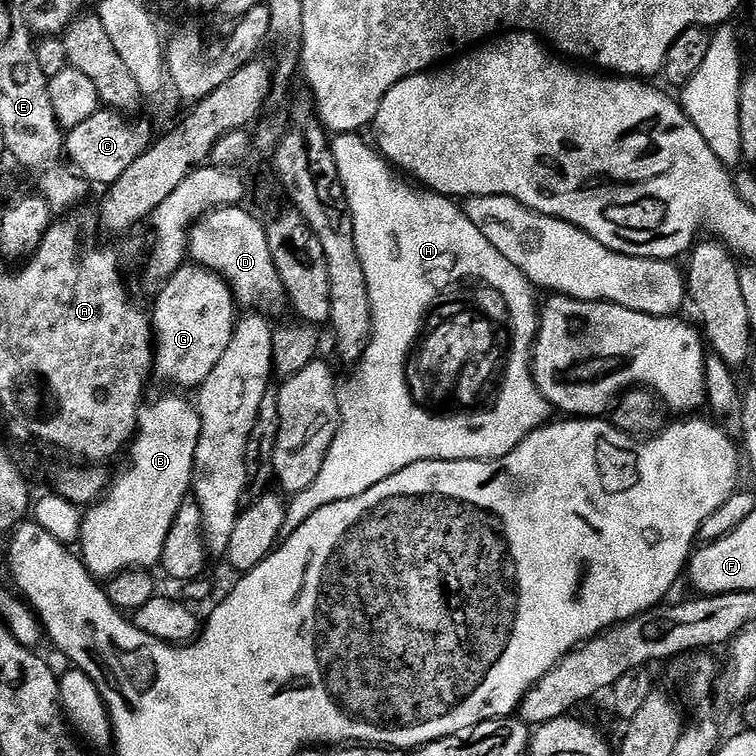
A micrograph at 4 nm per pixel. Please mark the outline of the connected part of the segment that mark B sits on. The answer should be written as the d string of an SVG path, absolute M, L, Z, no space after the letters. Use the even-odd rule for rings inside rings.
M164 396L145 407L138 421L138 435L131 441L133 468L111 481L104 495L84 512L78 555L93 577L107 582L120 572L152 570L162 558L170 526L192 486L194 454L200 437L200 414L195 403L180 396Z

